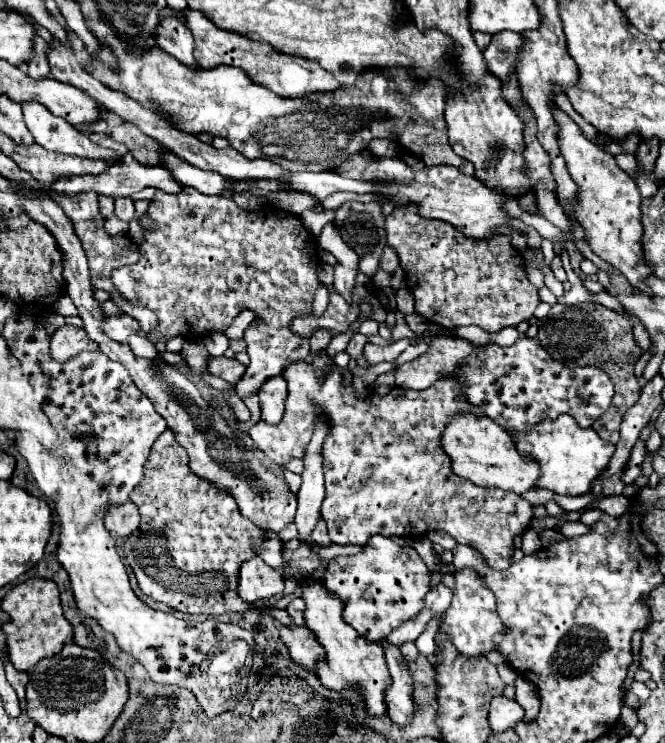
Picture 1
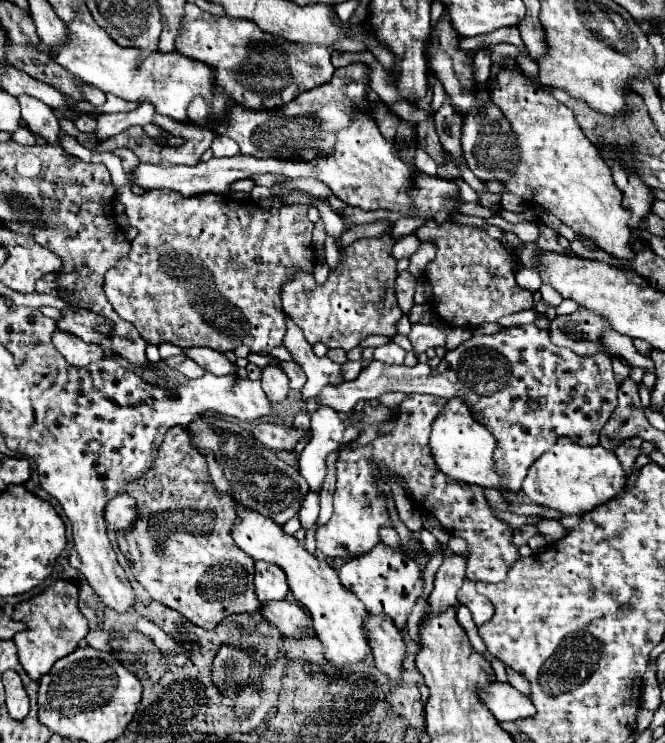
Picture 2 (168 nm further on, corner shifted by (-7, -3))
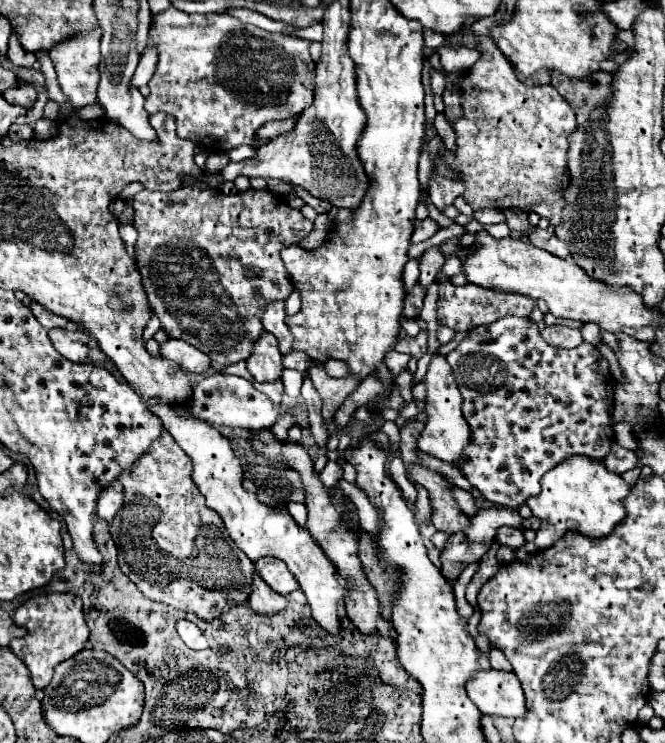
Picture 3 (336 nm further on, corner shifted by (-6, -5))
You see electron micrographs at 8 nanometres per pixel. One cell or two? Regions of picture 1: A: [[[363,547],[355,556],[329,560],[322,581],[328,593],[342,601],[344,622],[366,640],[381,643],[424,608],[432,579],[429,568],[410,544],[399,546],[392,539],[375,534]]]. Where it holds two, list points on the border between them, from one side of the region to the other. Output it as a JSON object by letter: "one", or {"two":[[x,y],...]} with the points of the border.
{"A":"one"}

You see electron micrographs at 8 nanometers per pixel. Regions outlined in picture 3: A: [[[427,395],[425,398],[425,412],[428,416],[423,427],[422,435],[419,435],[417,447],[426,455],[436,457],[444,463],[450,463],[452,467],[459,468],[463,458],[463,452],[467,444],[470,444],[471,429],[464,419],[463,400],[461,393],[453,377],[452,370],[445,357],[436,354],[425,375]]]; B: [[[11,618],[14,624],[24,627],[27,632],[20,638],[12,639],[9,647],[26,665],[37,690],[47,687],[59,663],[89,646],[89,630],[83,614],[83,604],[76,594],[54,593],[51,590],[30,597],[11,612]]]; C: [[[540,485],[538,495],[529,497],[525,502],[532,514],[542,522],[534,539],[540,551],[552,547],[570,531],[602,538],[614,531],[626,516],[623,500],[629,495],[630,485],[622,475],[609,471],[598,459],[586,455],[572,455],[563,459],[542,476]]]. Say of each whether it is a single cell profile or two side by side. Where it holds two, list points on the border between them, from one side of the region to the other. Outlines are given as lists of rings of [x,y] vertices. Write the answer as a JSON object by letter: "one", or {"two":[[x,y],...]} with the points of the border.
{"A":"one","B":"one","C":"one"}

